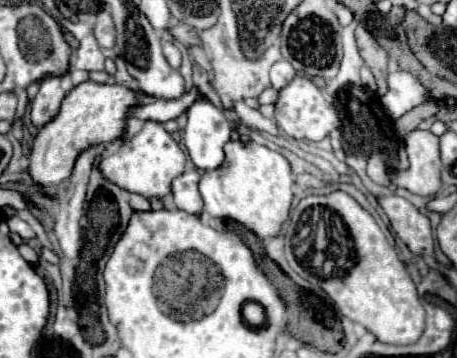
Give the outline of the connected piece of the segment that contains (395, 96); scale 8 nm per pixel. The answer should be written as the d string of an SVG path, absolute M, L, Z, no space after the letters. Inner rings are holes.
M396 71L388 75L388 93L380 99L382 107L392 119L408 113L410 109L428 101L430 95L424 85L406 71Z

